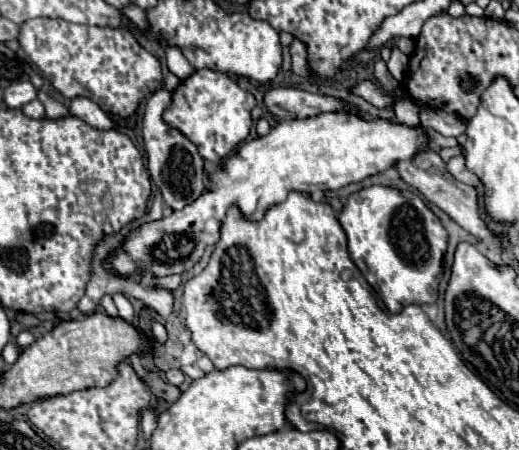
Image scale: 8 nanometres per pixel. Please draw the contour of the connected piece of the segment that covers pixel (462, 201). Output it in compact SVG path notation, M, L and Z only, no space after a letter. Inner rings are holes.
M421 150L421 152L415 154L411 160L399 160L399 162L395 162L393 168L397 170L397 174L401 176L403 182L407 182L409 186L417 188L431 204L439 206L439 208L441 208L447 216L451 216L461 228L465 228L465 230L471 232L475 238L479 238L479 242L489 250L489 252L485 252L489 260L495 262L495 260L501 258L501 256L499 256L501 250L499 250L499 240L497 240L497 236L493 236L493 234L485 228L483 218L479 216L479 210L477 210L477 192L475 192L475 188L453 180L453 178L449 176L449 172L445 172L445 164L443 164L443 160L439 158L437 152L433 152L433 150Z

